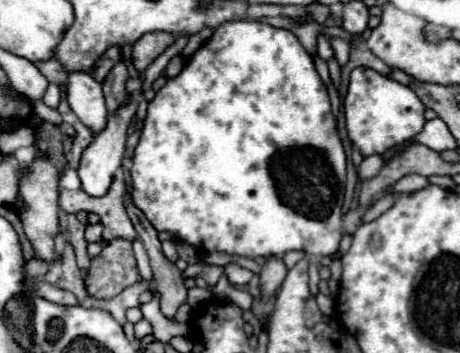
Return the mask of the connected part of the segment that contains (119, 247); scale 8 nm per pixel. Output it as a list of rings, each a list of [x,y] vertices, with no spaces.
[[[112,239],[100,255],[92,259],[86,289],[92,297],[110,299],[138,281],[142,281],[142,277],[132,253],[132,241]]]

